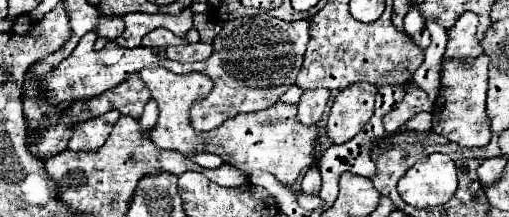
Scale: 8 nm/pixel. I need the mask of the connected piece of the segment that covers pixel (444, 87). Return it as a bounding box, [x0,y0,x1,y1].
[433,55,491,147]

